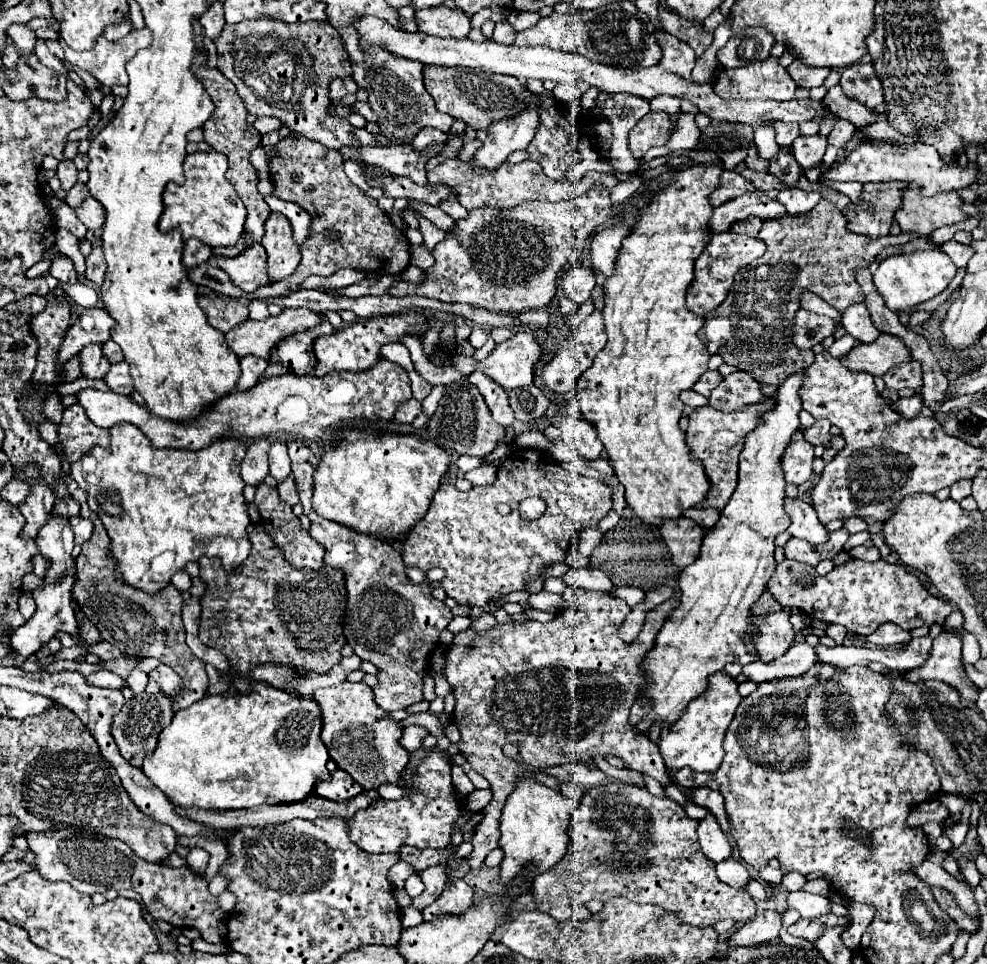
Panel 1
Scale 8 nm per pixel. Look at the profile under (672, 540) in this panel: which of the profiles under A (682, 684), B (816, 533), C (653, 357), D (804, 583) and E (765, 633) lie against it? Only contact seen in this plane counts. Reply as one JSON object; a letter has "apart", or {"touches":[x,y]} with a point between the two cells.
{"A":{"touches":[697,553]},"B":"apart","C":{"touches":[669,519]},"D":"apart","E":"apart"}

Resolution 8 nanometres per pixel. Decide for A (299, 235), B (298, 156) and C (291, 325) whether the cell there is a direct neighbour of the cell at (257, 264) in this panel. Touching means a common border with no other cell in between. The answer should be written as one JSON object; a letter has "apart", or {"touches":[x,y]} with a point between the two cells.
{"A":"apart","B":{"touches":[232,281]},"C":"apart"}

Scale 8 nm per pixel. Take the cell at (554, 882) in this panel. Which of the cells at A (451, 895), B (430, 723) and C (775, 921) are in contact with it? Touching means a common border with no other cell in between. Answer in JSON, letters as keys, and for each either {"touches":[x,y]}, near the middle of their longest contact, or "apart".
{"A":"apart","B":"apart","C":{"touches":[747,920]}}

